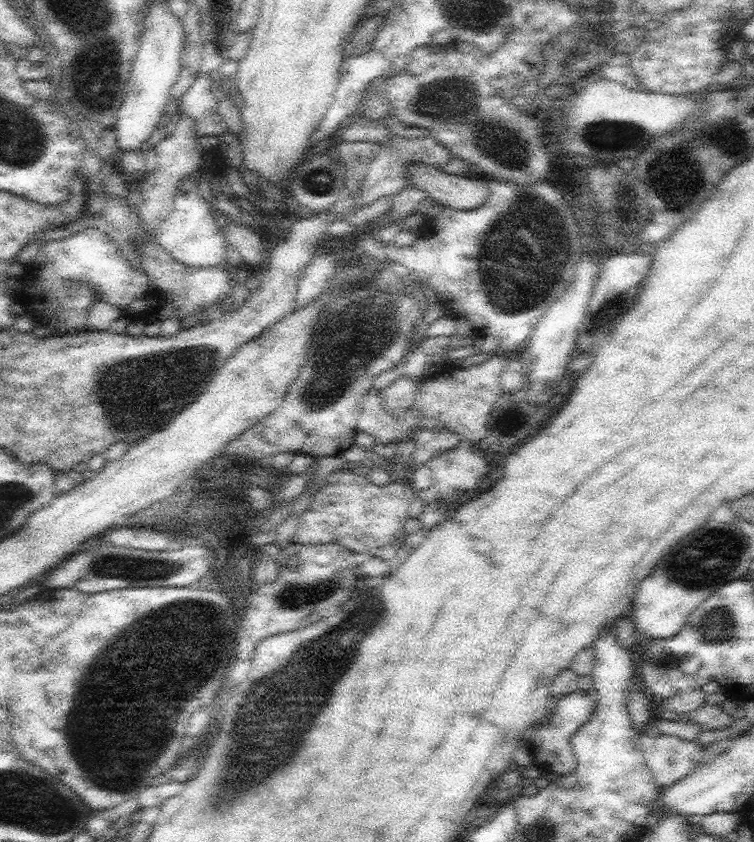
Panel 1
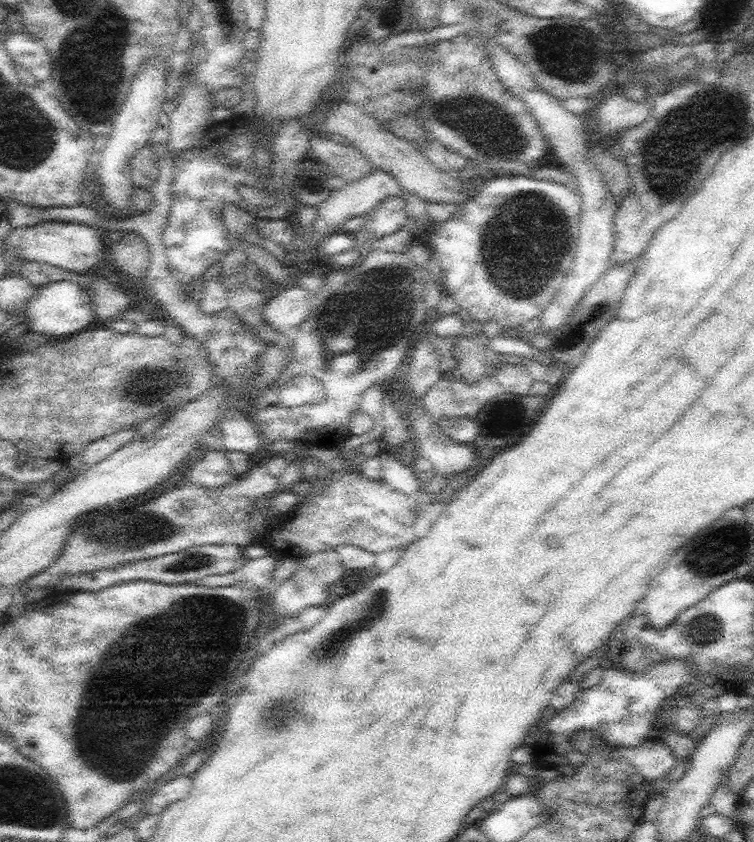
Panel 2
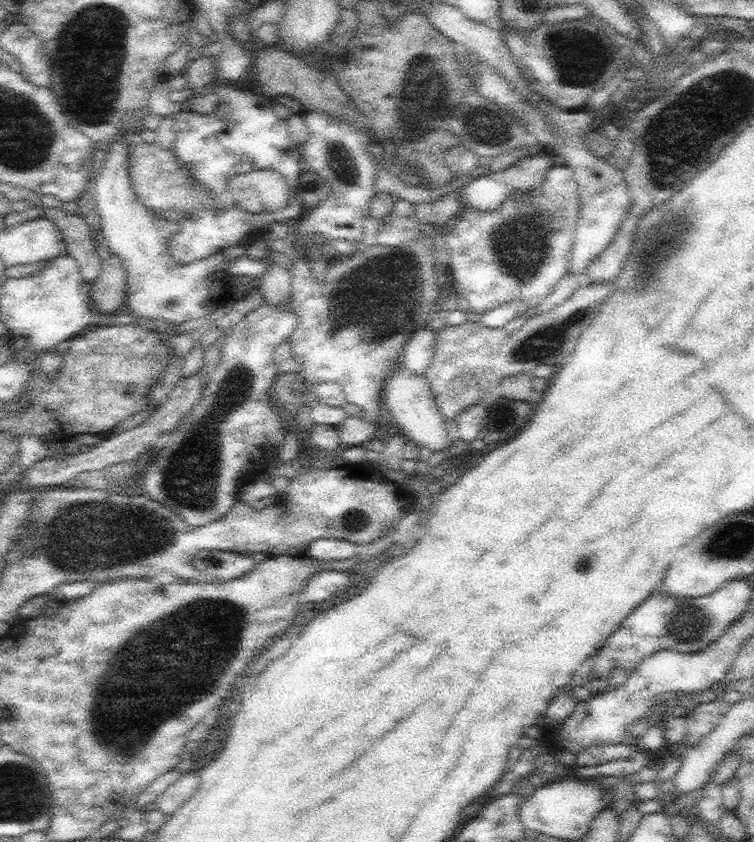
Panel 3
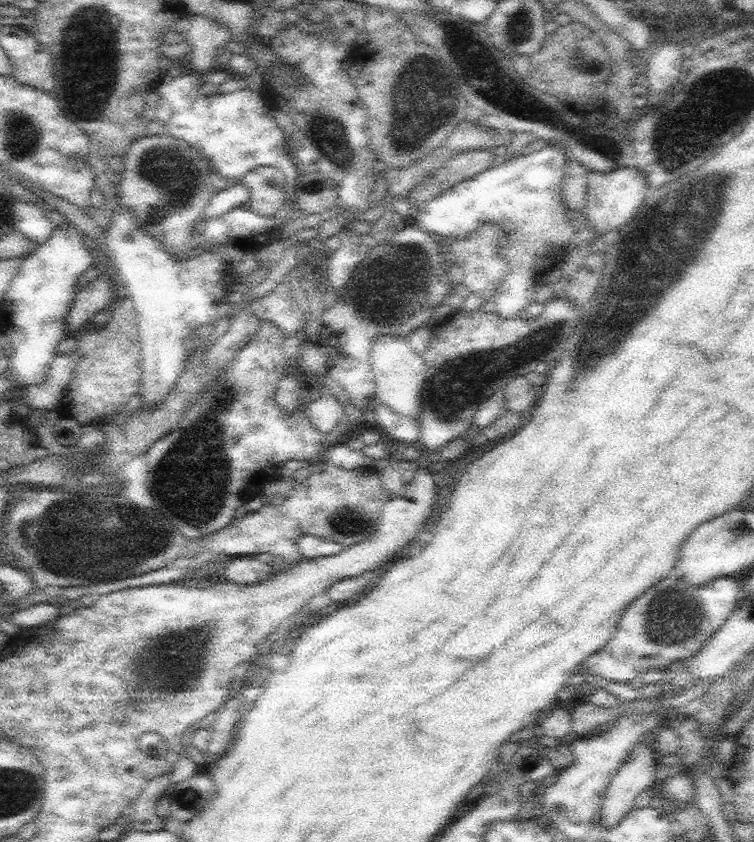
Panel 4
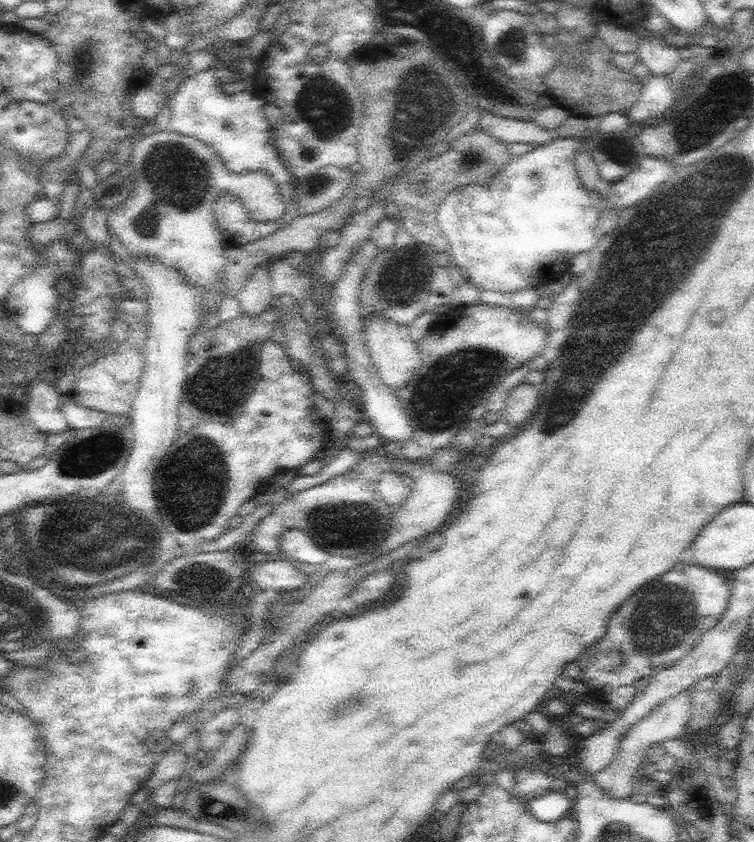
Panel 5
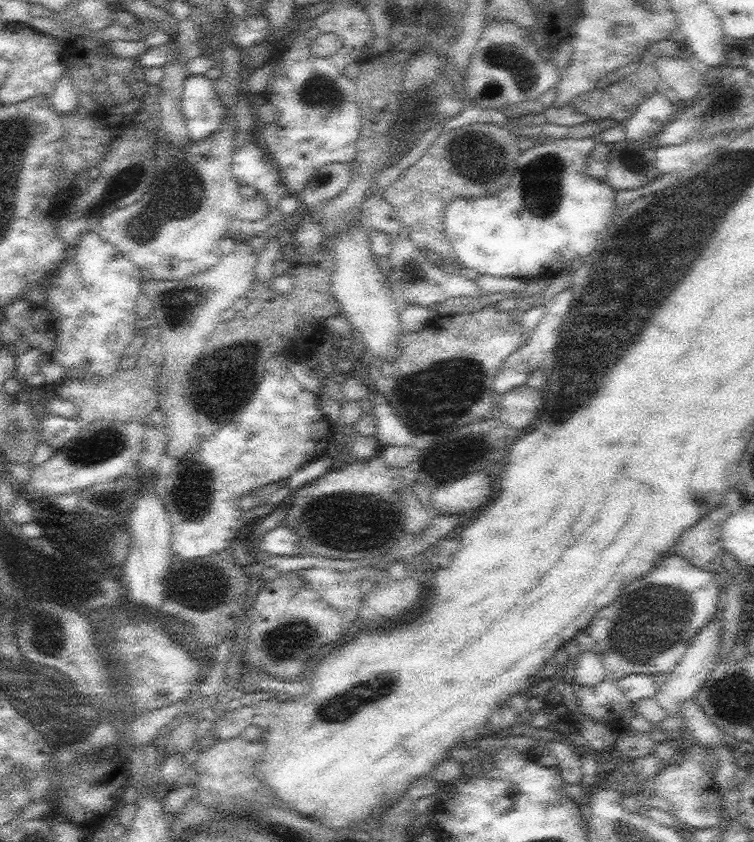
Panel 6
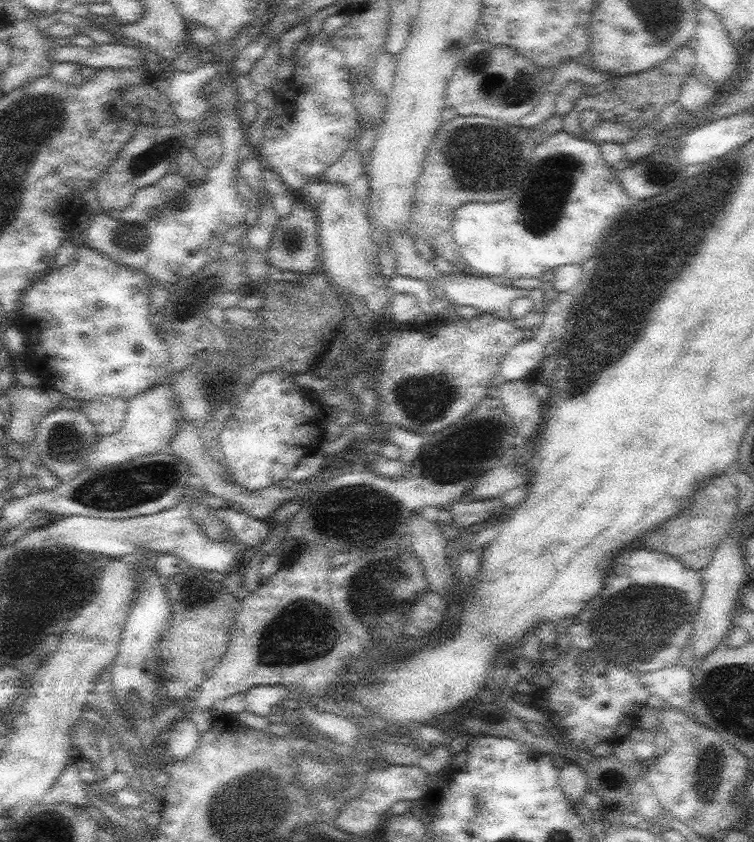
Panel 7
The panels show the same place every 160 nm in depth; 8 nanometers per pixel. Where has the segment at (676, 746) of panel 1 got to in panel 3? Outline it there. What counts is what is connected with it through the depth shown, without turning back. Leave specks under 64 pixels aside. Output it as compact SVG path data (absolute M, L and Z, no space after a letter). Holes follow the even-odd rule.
M634 741L618 744L592 745L577 753L576 765L580 767L596 766L596 764L604 764L610 762L610 760L628 758L634 751L643 751L642 749L637 748Z

